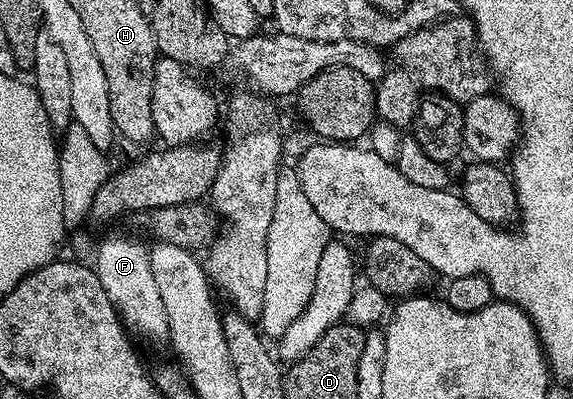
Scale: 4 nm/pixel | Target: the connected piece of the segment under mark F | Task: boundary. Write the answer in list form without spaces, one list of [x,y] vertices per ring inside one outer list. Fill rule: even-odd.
[[[131,237],[110,238],[103,246],[99,245],[93,268],[98,273],[100,284],[104,284],[104,292],[108,292],[108,300],[112,300],[117,308],[119,318],[135,335],[165,339],[170,332],[168,316],[164,312],[164,299],[160,297],[156,276],[152,276],[150,251],[137,242],[137,237]]]

